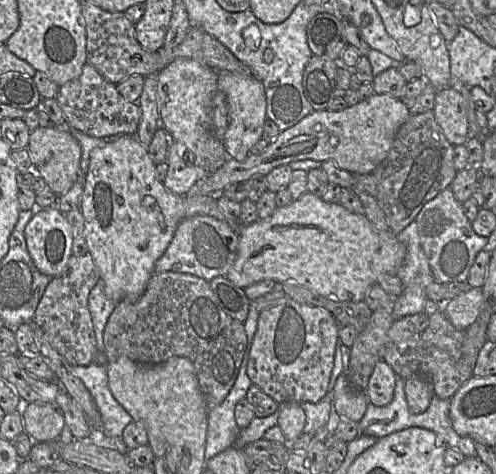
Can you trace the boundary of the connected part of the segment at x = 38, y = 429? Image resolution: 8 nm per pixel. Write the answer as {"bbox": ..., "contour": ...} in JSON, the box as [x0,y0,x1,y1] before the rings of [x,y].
{"bbox":[22,401,65,442],"contour":[[[34,401],[27,404],[22,414],[24,431],[33,442],[58,440],[65,426],[62,412],[55,404]]]}

